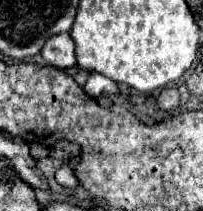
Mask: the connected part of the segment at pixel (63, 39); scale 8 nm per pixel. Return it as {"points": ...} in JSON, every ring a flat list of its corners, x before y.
{"points":[[62,32,62,34,48,38,40,54,48,66,54,66,60,70,68,70,68,68,76,66,74,42,72,42,68,32]]}

